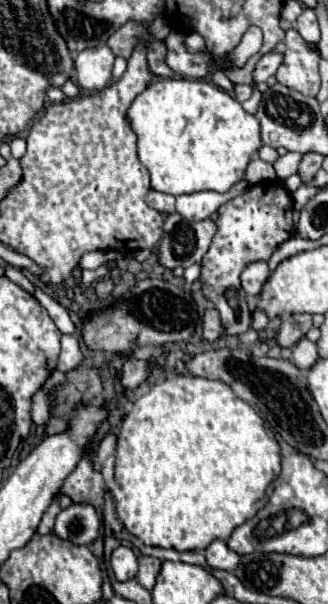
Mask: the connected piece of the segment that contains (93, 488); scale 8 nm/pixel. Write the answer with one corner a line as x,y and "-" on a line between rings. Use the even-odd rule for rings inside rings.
83,455
77,469
65,479
61,491
69,495
73,501
91,503
97,511
101,511
103,505
103,493
105,493
105,481
99,471
93,469
93,457

